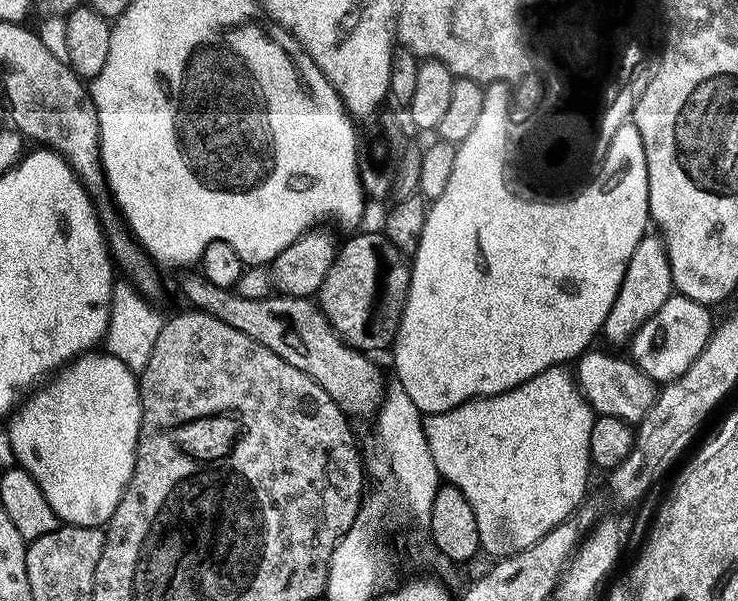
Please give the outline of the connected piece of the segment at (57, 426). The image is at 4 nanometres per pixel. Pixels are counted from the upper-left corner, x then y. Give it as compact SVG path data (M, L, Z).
M93 350L78 356L71 364L59 369L47 383L37 387L11 413L6 429L16 456L15 463L25 468L34 482L42 486L46 502L50 502L61 522L87 528L107 525L130 482L136 461L136 443L140 433L137 373L131 372L107 350Z

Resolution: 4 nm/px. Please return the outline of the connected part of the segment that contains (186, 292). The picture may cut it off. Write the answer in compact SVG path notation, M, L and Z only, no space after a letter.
M188 270L181 276L184 277L180 280L180 292L192 303L189 305L193 309L222 318L226 326L234 326L234 330L242 330L242 334L250 334L254 342L262 342L262 346L274 350L278 358L314 378L314 382L318 382L318 386L338 402L345 416L375 417L379 413L384 402L386 376L380 373L369 353L352 348L332 329L315 299L279 294L266 298L242 298L233 289L214 286L214 282L206 279L199 270Z

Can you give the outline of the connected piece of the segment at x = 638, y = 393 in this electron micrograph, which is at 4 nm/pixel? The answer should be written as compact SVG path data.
M591 348L577 357L574 375L580 393L591 406L593 413L622 418L631 425L637 425L645 418L657 398L657 383L629 359L618 358L606 352Z

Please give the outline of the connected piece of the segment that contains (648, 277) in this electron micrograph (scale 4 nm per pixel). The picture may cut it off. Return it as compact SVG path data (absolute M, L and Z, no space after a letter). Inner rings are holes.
M646 234L640 239L638 246L634 246L634 254L630 254L630 262L626 266L622 286L618 286L614 306L610 306L610 314L606 314L602 329L603 339L608 339L612 344L627 345L632 335L654 314L658 314L658 310L662 310L662 306L672 295L674 289L670 258L664 249L664 242L659 235Z

